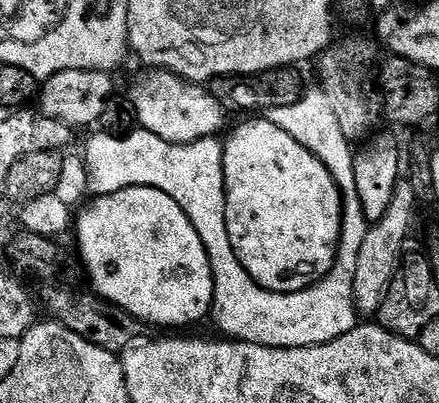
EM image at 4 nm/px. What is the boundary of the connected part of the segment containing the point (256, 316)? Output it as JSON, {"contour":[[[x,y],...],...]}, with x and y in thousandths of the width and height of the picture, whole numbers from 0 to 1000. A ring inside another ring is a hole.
{"contour":[[[727,221],[697,223],[681,251],[672,251],[672,261],[645,261],[645,270],[617,270],[608,280],[608,293],[626,310],[636,310],[636,320],[645,320],[645,330],[663,330],[663,340],[672,340],[672,350],[681,350],[681,360],[690,360],[718,390],[727,390],[727,400],[736,400],[736,409],[754,429],[754,439],[763,449],[763,459],[777,471],[777,596],[768,610],[768,635],[759,650],[759,663],[731,690],[724,702],[708,705],[699,717],[674,722],[672,727],[636,727],[633,722],[608,722],[579,697],[563,677],[563,667],[554,667],[554,658],[544,648],[544,638],[535,638],[535,628],[526,618],[526,598],[522,581],[513,576],[517,568],[517,538],[513,536],[513,432],[508,429],[508,390],[513,387],[513,367],[506,347],[494,340],[474,345],[456,345],[442,355],[392,355],[390,350],[371,350],[371,340],[353,340],[353,330],[328,320],[305,320],[289,335],[241,335],[237,330],[219,330],[203,345],[203,357],[194,365],[194,404],[175,385],[157,380],[148,385],[144,400],[144,422],[134,437],[134,459],[125,481],[134,489],[134,499],[144,499],[144,509],[153,509],[159,519],[173,516],[173,504],[191,506],[196,501],[194,481],[200,479],[203,464],[212,471],[214,486],[251,484],[253,479],[271,479],[280,469],[298,469],[301,464],[342,464],[344,469],[362,469],[371,479],[380,479],[380,489],[390,489],[390,499],[399,499],[399,509],[408,509],[408,519],[417,519],[417,529],[426,529],[426,538],[435,548],[435,558],[444,558],[444,578],[453,578],[453,588],[462,598],[462,608],[472,618],[472,638],[481,648],[481,677],[490,697],[490,717],[485,720],[485,767],[481,792],[494,799],[494,811],[506,834],[519,836],[531,846],[554,851],[579,851],[581,856],[599,856],[601,861],[715,861],[718,856],[736,856],[763,846],[772,836],[781,836],[781,826],[800,826],[800,816],[815,809],[818,784],[813,759],[804,744],[804,710],[809,707],[809,658],[818,648],[818,608],[822,605],[822,586],[827,581],[827,536],[820,511],[809,509],[809,476],[804,471],[804,377],[800,350],[790,340],[781,340],[781,320],[772,320],[772,300],[763,300],[763,280],[754,273],[754,261],[745,253],[745,241]]]}

